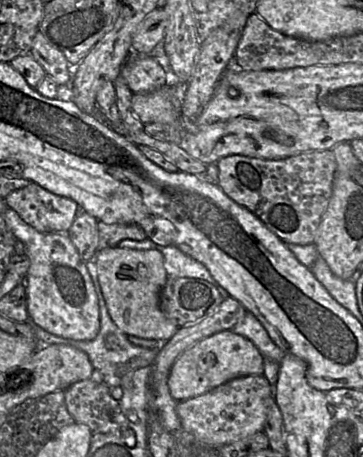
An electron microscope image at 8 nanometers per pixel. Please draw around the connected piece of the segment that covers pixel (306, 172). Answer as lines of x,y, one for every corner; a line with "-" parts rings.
332,149
279,160
230,155
218,160
216,165
216,184
235,203
258,217
272,233
286,244
314,244
335,177
336,156

